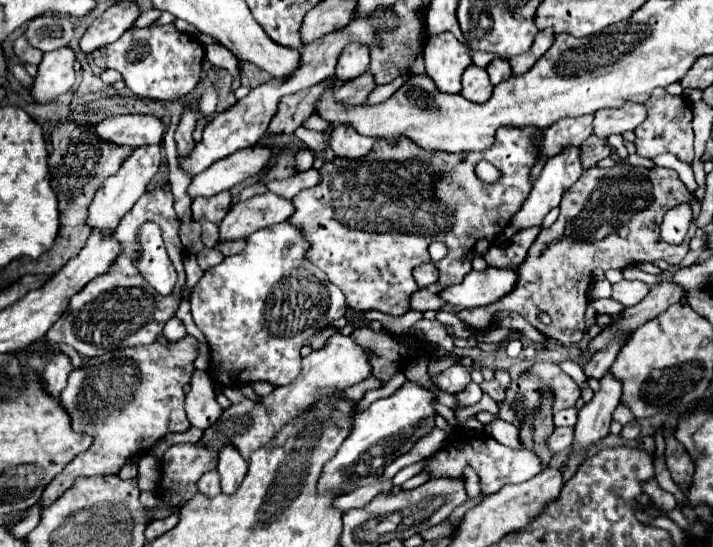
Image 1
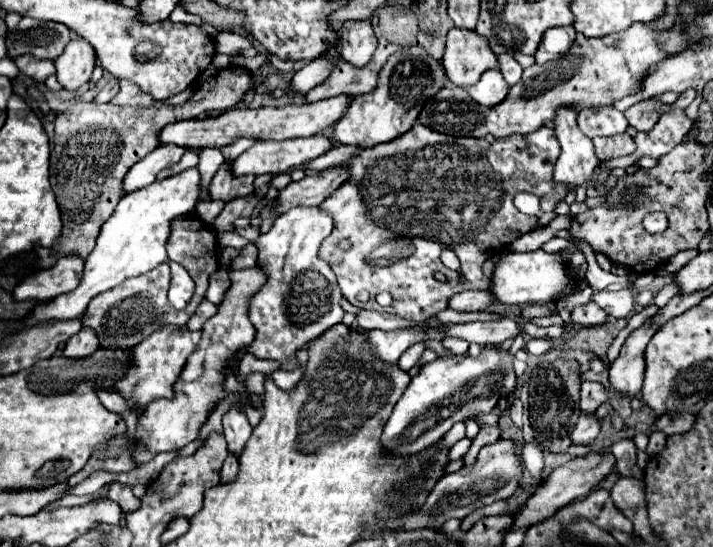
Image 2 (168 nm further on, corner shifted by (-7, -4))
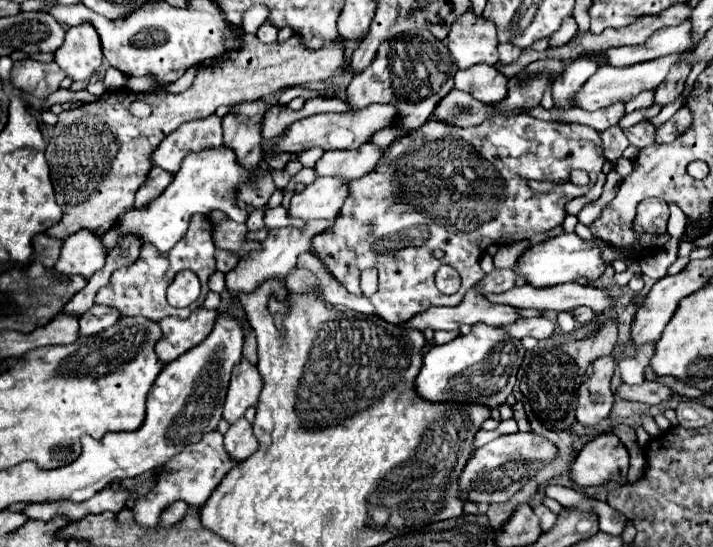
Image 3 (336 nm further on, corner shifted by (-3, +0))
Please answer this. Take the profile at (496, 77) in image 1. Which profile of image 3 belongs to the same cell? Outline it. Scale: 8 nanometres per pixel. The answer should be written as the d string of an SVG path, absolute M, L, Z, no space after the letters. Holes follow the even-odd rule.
M500 43L500 45L498 45L498 51L500 51L500 61L502 61L504 65L516 61L518 55L520 55L520 49L516 49L516 47L508 45L508 43Z

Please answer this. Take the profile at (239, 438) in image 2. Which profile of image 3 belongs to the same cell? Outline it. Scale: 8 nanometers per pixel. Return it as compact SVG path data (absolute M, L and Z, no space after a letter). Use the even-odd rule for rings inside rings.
M246 357L236 365L230 379L230 389L224 403L224 419L234 423L244 415L244 411L258 401L258 393L262 391L262 377L256 365L252 365Z

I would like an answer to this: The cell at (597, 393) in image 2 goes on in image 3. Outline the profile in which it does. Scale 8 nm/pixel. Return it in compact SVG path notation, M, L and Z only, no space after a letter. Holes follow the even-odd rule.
M644 381L640 385L624 385L618 389L618 397L620 399L628 399L628 401L640 401L640 403L648 403L648 405L658 405L666 399L670 399L674 395L674 391L666 385L660 385L656 381Z

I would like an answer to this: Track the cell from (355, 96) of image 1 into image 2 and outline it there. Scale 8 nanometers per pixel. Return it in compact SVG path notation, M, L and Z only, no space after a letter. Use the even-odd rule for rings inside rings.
M336 95L318 103L310 105L286 105L286 107L260 107L260 109L230 109L220 113L218 117L204 117L204 119L190 119L190 121L176 121L164 125L160 129L158 139L162 145L174 143L180 147L224 147L234 143L240 137L254 137L254 139L294 139L294 137L312 137L322 133L326 127L334 125L344 117L352 105L352 97Z

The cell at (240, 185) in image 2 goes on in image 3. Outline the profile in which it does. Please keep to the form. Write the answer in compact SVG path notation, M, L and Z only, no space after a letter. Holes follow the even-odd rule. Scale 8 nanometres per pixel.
M244 101L234 105L222 119L224 145L232 147L240 165L252 169L260 165L262 155L262 123L268 105L264 101Z

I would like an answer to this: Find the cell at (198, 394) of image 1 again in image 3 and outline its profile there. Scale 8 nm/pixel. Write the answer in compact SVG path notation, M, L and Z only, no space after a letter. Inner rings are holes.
M220 431L206 433L200 443L188 445L182 453L172 457L172 461L168 461L168 465L162 467L162 473L160 473L154 489L148 495L140 497L132 509L136 523L146 525L146 527L156 527L162 509L166 509L172 501L178 501L178 499L188 501L190 507L204 505L208 501L208 497L212 495L212 491L216 489L216 485L220 485L220 481L226 477L226 473L234 465L236 465L236 461L232 461L224 449L222 433Z

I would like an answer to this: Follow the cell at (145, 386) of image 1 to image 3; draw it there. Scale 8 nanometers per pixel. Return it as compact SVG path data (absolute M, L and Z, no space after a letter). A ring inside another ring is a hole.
M196 309L190 313L190 317L166 317L160 321L160 327L164 331L164 337L156 345L156 353L164 363L170 363L178 359L188 349L202 343L208 333L212 331L212 325L216 323L218 311L210 309Z

